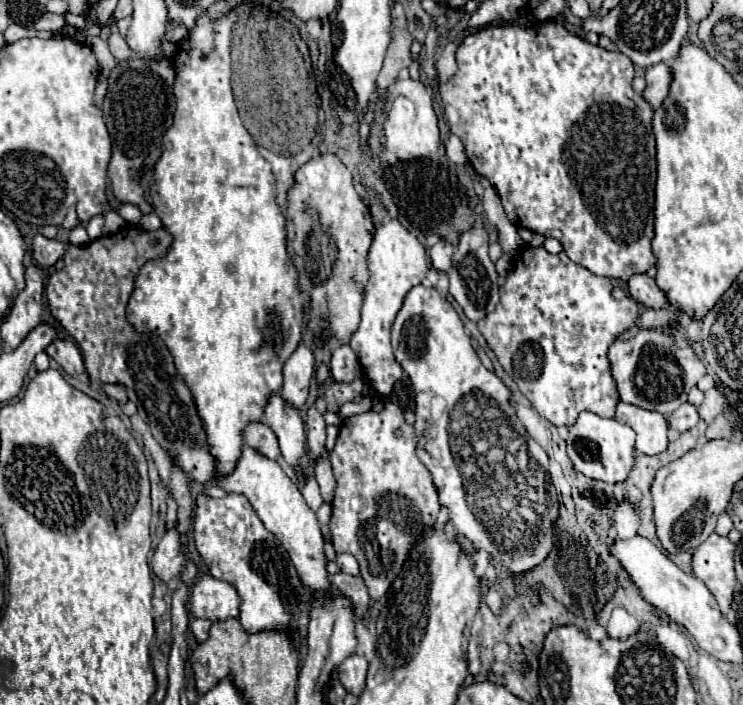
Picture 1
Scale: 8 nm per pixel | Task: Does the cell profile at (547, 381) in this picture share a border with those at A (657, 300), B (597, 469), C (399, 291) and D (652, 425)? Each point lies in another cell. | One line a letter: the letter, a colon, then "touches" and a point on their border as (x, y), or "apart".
A: touches (634, 299)
B: touches (592, 413)
C: apart
D: touches (615, 409)

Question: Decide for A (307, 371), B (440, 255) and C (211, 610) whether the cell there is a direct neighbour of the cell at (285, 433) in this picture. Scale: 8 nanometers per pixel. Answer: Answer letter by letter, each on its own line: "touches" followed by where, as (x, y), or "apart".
A: touches (288, 401)
B: apart
C: apart

